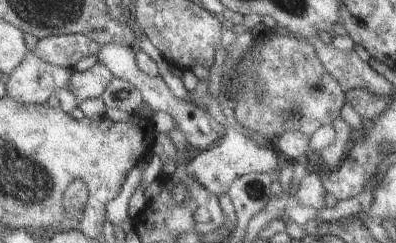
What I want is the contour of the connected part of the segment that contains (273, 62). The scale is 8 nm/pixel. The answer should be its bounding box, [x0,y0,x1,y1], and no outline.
[220,26,346,143]

